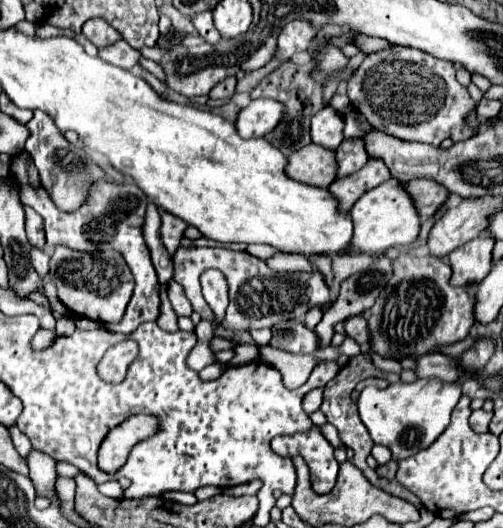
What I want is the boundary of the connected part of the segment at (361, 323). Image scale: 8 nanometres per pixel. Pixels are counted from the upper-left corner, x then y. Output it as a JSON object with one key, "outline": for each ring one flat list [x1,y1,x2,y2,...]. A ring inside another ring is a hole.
{"outline":[[357,315,357,317,351,317,345,321,345,333,355,339,359,345,363,343,369,343,369,329,367,329,367,323,365,323,365,317,363,315]]}

